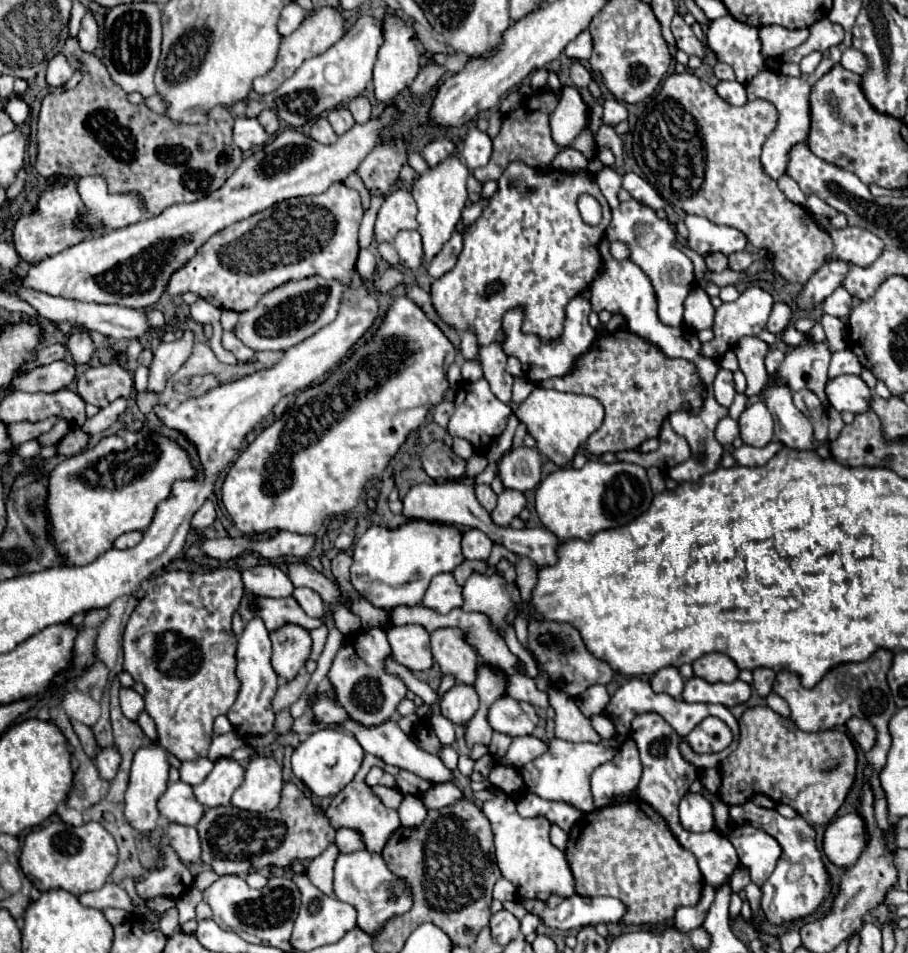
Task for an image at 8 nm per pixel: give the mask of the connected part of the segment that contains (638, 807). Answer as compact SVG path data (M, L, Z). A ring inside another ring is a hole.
M636 801L636 803L618 803L602 809L594 809L592 813L582 815L568 833L568 847L566 847L566 859L570 863L576 891L584 891L582 895L612 895L618 897L626 905L626 919L622 919L624 925L640 925L640 927L660 927L666 925L674 917L674 911L678 907L692 907L698 903L704 887L702 873L698 869L698 863L690 851L686 851L676 837L672 835L668 823L654 811L648 803Z

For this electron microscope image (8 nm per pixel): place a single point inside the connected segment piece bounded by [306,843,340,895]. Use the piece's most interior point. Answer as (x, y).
(320, 869)

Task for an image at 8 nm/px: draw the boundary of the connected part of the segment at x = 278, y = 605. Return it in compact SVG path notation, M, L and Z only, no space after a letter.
M244 597L240 603L240 615L244 621L250 621L254 617L262 617L268 631L276 631L284 625L300 625L306 631L312 631L320 627L324 621L308 617L298 601L294 597L282 597L282 599L270 599L270 597Z

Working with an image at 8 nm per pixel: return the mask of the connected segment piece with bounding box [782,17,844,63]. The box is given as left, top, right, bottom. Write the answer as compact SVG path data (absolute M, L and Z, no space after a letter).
M826 17L820 19L820 21L816 21L808 29L810 29L810 35L808 35L806 43L798 45L792 51L786 51L782 55L782 61L786 61L786 63L800 63L802 57L806 57L808 53L812 53L812 51L826 51L826 49L842 43L842 39L844 39L842 27L836 25L836 23L832 23Z

